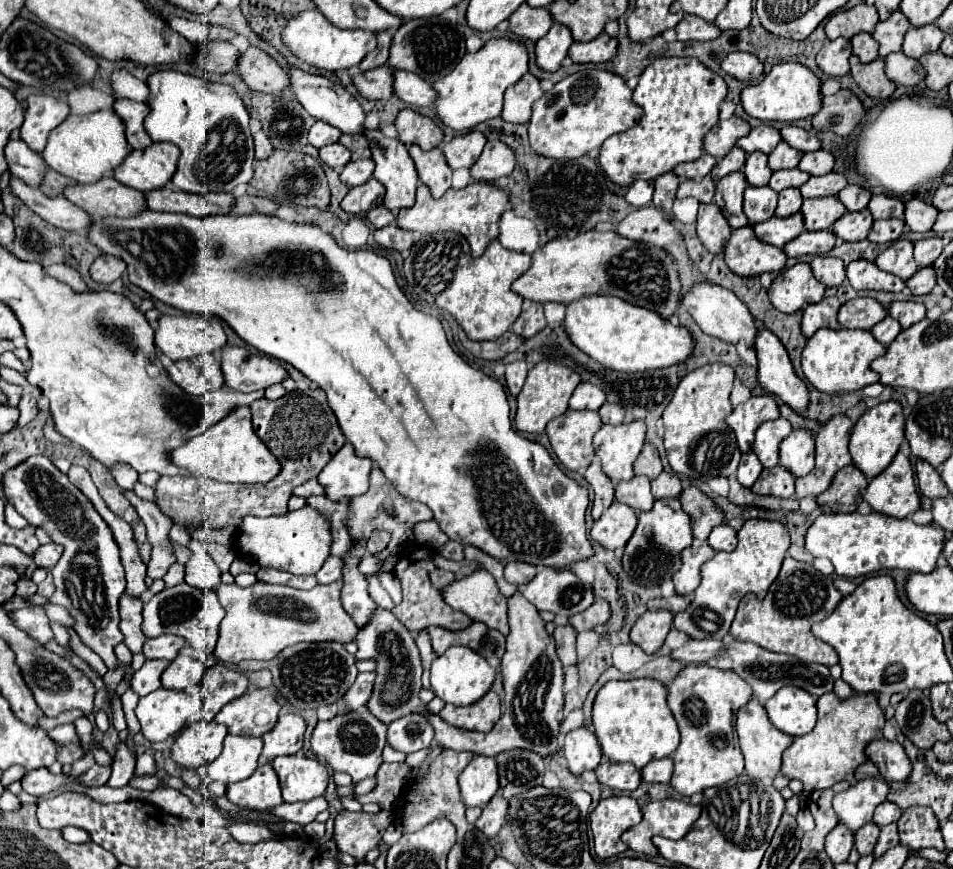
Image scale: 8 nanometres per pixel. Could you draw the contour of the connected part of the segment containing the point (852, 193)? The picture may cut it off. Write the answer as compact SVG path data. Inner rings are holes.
M847 185L837 197L847 211L863 211L871 199L871 193L861 185Z

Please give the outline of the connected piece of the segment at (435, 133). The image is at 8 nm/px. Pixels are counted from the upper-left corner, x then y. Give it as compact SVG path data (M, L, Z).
M411 109L399 111L395 119L395 127L397 127L397 139L401 143L405 145L415 143L425 151L429 151L431 147L437 147L443 139L443 131L435 125L433 119Z

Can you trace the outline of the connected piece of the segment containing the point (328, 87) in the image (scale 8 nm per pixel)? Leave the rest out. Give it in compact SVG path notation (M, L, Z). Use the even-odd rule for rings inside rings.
M287 65L289 75L289 89L293 91L293 95L299 99L299 103L305 107L305 111L337 129L341 129L343 133L361 133L363 125L365 125L365 113L361 109L361 105L357 103L357 99L347 93L341 85L333 83L331 79L323 77L323 75L315 75L315 73L307 73L299 67Z

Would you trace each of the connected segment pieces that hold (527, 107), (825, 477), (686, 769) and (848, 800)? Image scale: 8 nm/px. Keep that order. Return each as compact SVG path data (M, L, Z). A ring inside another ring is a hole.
M531 73L523 75L519 83L507 87L505 107L501 117L509 123L527 123L531 119L531 105L537 99L541 99L541 95L543 95L541 81Z
M845 415L833 417L823 425L815 437L815 467L811 473L803 475L795 483L795 497L817 497L831 487L833 477L839 469L851 463L849 455L849 435L853 423Z
M689 663L669 685L667 705L681 731L681 743L671 755L675 771L671 787L689 797L707 787L723 785L743 773L743 755L733 735L735 711L751 699L751 687L735 673L713 669L707 663Z
M883 779L859 781L847 791L835 795L833 809L847 829L857 831L871 821L875 807L887 799L887 793L889 787Z

